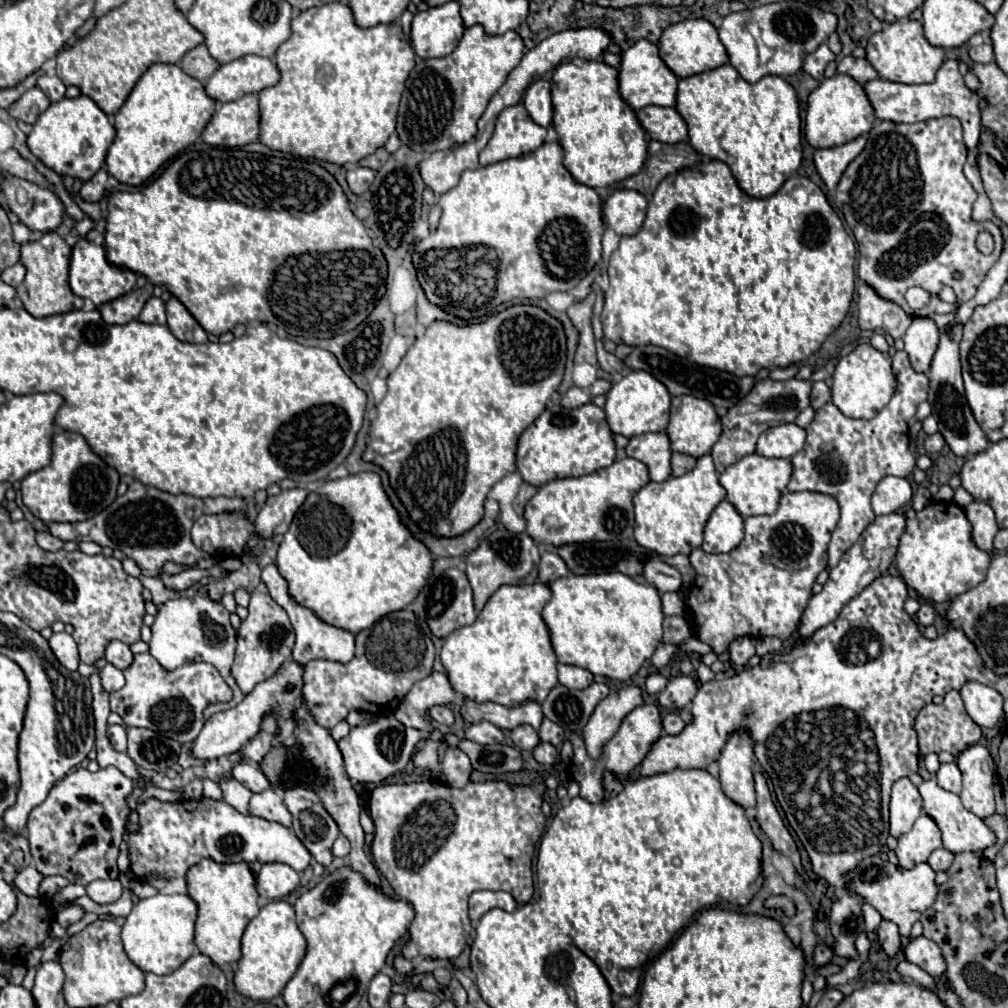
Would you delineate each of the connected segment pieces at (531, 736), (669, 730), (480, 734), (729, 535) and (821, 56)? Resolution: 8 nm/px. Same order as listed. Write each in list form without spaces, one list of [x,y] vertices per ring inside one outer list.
[[[522,724],[522,726],[514,728],[514,730],[510,732],[510,738],[512,738],[512,742],[514,742],[520,750],[534,750],[536,744],[540,742],[538,732],[536,732],[530,724]]]
[[[670,712],[670,714],[664,714],[662,716],[662,728],[666,734],[678,734],[682,728],[684,728],[684,722],[678,714]]]
[[[482,720],[480,724],[472,724],[466,728],[466,738],[480,742],[480,744],[492,744],[492,742],[504,742],[504,732],[490,724],[488,720]]]
[[[722,500],[706,522],[702,550],[712,554],[730,552],[740,544],[742,538],[744,538],[742,516],[728,500]]]
[[[824,44],[824,46],[820,46],[820,50],[808,54],[808,58],[804,60],[804,66],[802,66],[802,68],[804,68],[810,76],[814,76],[816,80],[824,80],[824,68],[826,68],[826,64],[828,64],[830,60],[834,60],[834,58],[836,58],[836,54]]]

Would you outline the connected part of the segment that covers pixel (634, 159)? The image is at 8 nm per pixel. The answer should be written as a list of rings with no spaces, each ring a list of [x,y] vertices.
[[[600,60],[560,64],[552,78],[552,102],[552,124],[558,132],[558,142],[564,148],[564,166],[578,182],[602,188],[640,172],[648,154],[646,132],[634,110],[620,98],[616,68]]]

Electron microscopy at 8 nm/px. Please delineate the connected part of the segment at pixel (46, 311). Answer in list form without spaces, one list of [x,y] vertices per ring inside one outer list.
[[[46,232],[40,240],[22,244],[20,262],[26,266],[26,278],[16,288],[16,292],[18,292],[24,308],[32,316],[44,318],[44,316],[62,314],[62,312],[68,312],[68,310],[80,310],[84,306],[84,300],[80,296],[76,296],[70,290],[70,284],[68,284],[70,246],[56,232]]]

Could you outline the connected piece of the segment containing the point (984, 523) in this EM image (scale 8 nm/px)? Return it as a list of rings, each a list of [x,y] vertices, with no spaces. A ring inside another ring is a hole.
[[[974,500],[970,506],[966,506],[966,516],[974,526],[974,542],[978,548],[992,552],[992,540],[998,532],[998,524],[994,518],[994,510],[990,508],[990,504]]]

